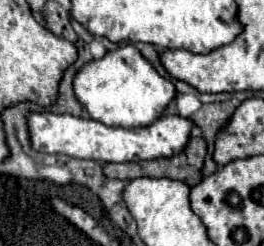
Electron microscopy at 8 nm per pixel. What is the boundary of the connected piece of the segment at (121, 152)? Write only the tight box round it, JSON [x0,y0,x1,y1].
[29,114,195,162]

